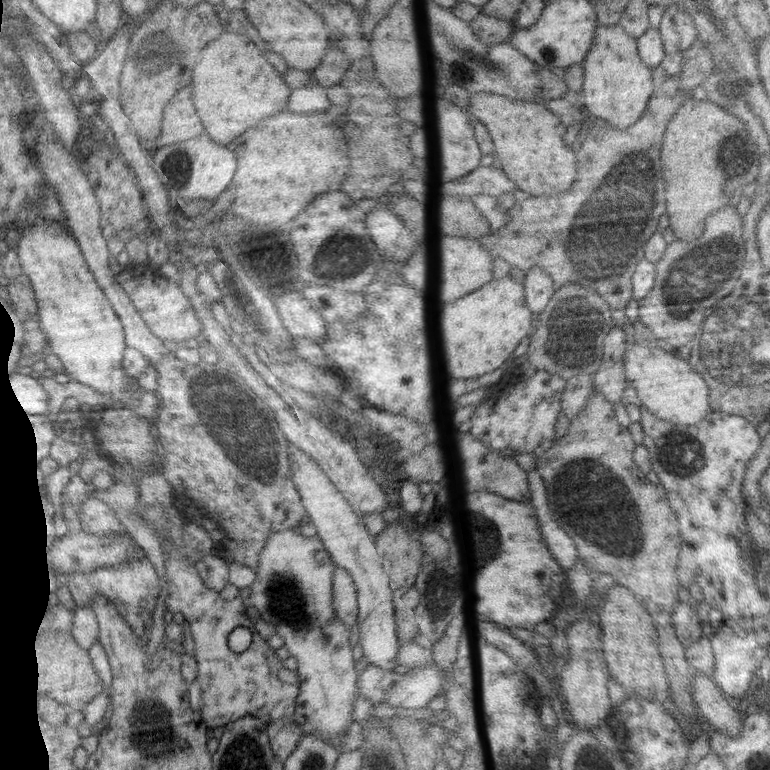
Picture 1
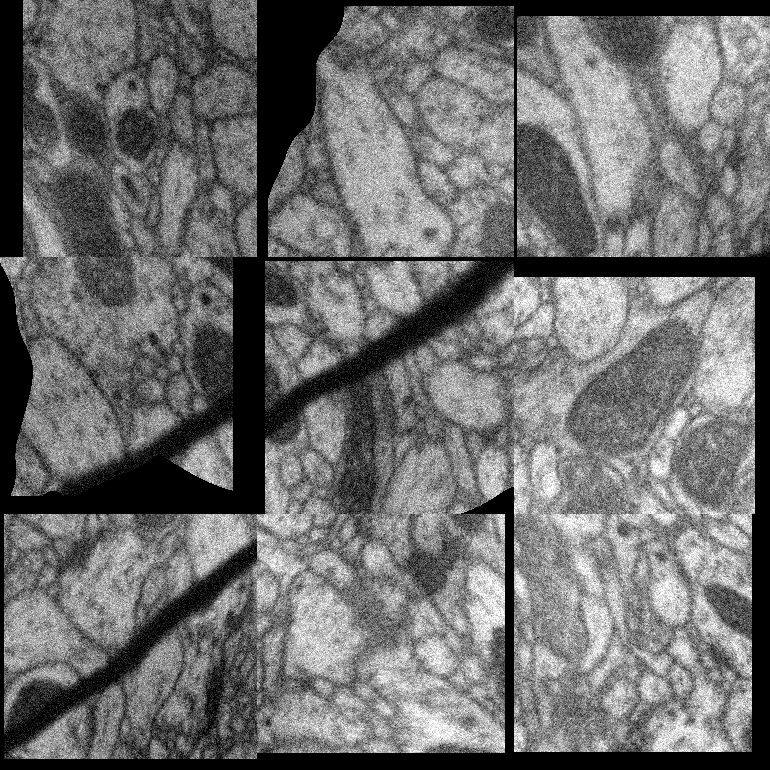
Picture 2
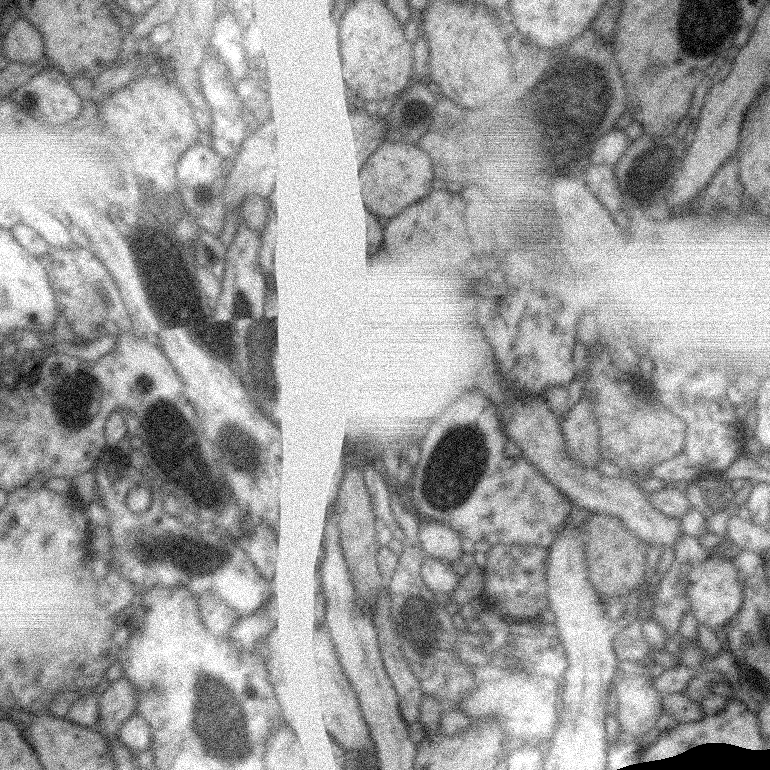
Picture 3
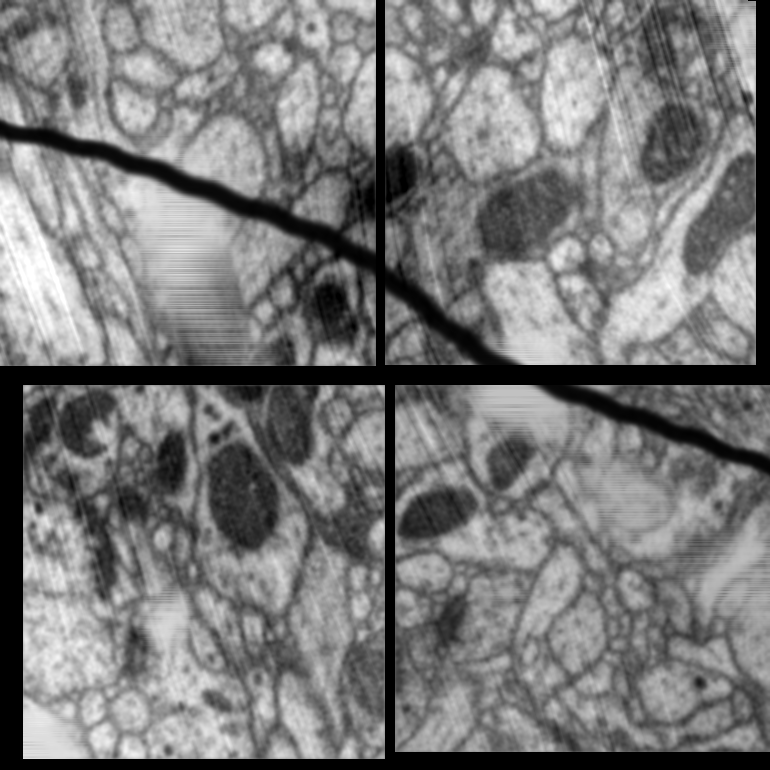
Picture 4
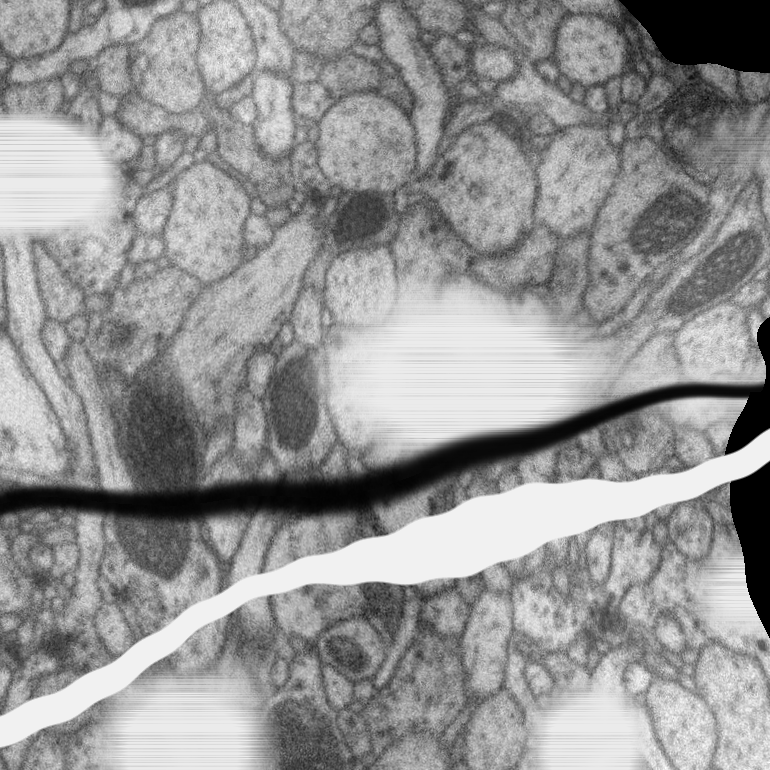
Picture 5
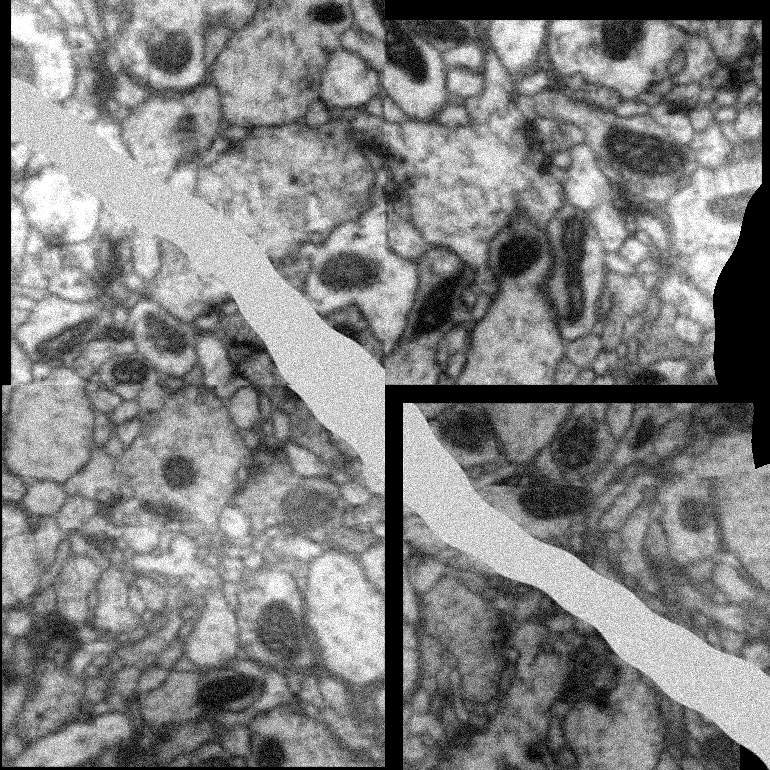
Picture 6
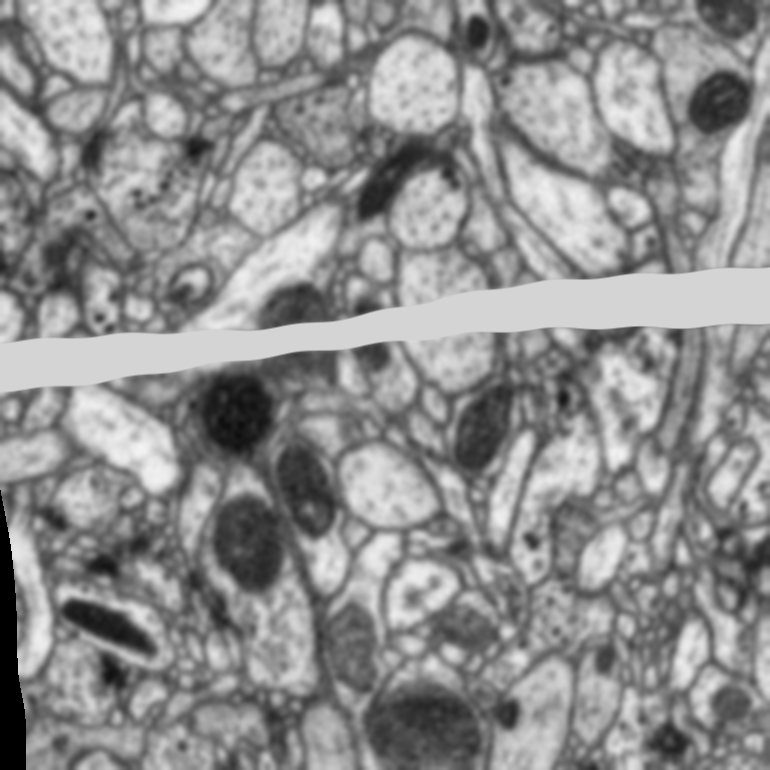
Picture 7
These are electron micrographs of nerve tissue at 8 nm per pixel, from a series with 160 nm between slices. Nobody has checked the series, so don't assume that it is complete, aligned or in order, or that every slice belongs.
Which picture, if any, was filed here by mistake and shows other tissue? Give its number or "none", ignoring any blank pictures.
6

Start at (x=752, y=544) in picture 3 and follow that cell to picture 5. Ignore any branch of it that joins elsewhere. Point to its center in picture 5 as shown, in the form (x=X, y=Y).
(x=566, y=674)

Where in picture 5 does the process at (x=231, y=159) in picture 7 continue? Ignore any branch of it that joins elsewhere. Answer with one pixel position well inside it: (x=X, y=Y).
(x=152, y=209)

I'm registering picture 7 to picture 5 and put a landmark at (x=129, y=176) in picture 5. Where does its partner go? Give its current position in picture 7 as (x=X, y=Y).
(x=189, y=152)

